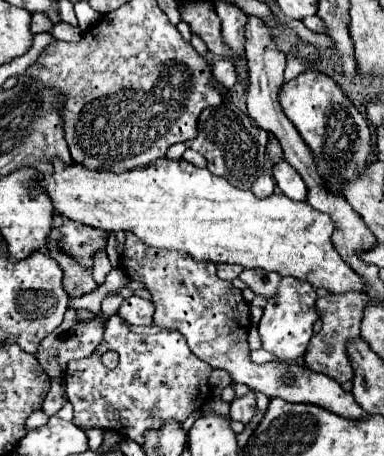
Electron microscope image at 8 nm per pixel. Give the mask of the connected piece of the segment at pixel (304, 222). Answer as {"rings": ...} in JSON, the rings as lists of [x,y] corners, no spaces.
{"rings":[[[163,158],[147,168],[135,168],[123,174],[85,170],[79,164],[65,166],[57,160],[53,162],[53,166],[53,174],[39,176],[39,182],[41,188],[49,194],[55,210],[69,220],[77,220],[81,224],[107,232],[133,232],[151,248],[181,250],[191,254],[195,260],[241,264],[243,268],[263,268],[281,276],[293,276],[333,294],[367,290],[367,282],[337,254],[331,242],[335,222],[329,218],[329,214],[323,214],[309,206],[309,202],[295,202],[285,194],[257,198],[251,190],[235,188],[225,178],[211,174],[207,168],[197,168],[185,160]]]}

